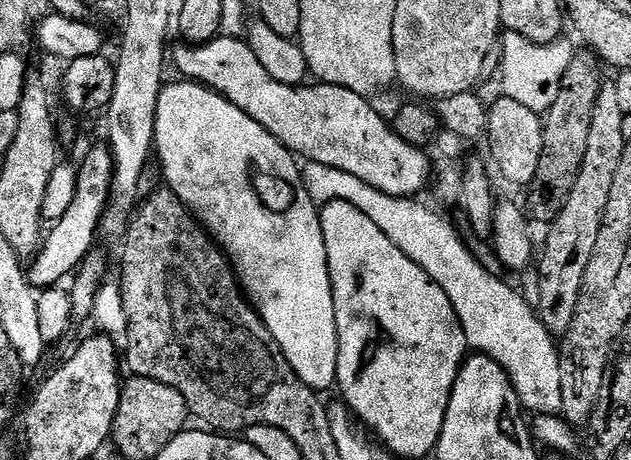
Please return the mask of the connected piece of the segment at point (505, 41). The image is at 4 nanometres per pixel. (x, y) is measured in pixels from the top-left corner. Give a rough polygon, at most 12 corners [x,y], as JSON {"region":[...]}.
{"region":[[499,39],[504,98],[538,113],[559,97],[575,47]]}

